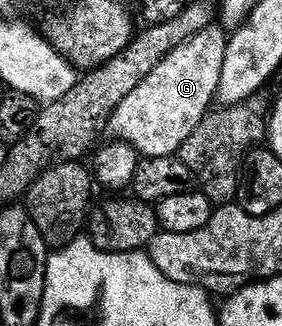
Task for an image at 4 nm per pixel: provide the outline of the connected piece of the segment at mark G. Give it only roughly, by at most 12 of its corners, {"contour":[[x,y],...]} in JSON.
{"contour":[[229,34],[163,57],[107,132],[141,158],[175,157],[213,108]]}

